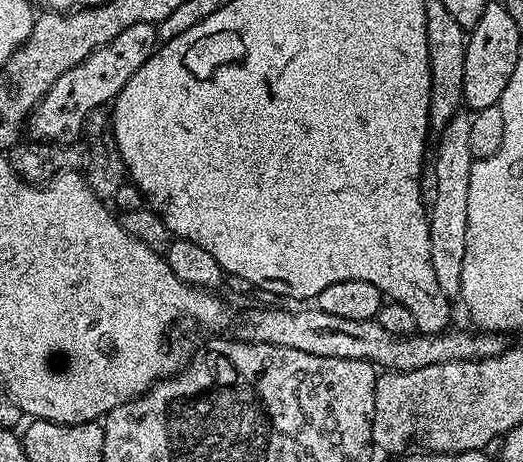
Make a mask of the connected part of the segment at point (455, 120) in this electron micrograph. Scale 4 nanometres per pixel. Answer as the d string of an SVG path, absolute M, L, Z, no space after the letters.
M460 113L453 116L438 132L439 144L434 144L435 164L433 170L437 177L437 198L429 205L429 253L437 277L437 285L448 296L459 295L463 254L467 240L469 221L469 173L473 162L469 153L469 132L473 126L471 115Z

